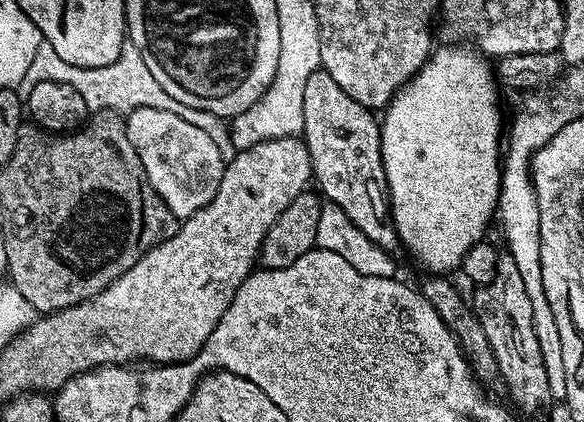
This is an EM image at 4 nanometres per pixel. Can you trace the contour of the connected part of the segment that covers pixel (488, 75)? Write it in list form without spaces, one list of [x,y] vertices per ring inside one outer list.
[[[472,46],[437,47],[428,57],[421,68],[397,90],[392,101],[382,112],[380,126],[380,141],[382,142],[382,162],[386,170],[388,183],[388,199],[390,201],[390,215],[396,234],[401,245],[404,244],[412,251],[412,256],[428,271],[428,274],[452,274],[461,267],[470,250],[470,246],[481,243],[485,239],[484,231],[488,223],[493,222],[498,212],[500,202],[500,174],[502,171],[502,132],[500,136],[500,94],[497,76],[489,57]]]

